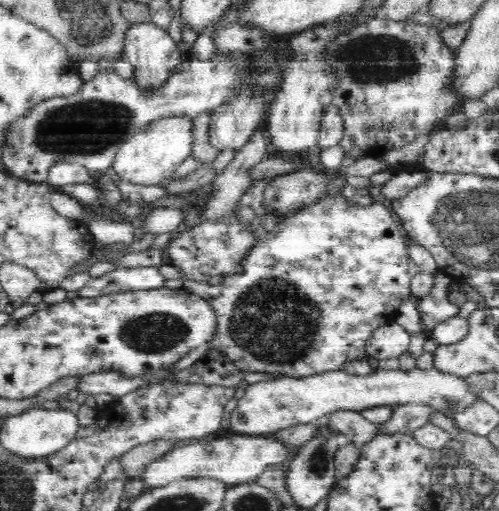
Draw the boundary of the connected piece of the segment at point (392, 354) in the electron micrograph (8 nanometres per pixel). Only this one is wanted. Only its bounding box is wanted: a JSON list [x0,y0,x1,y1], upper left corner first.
[367,323,412,359]

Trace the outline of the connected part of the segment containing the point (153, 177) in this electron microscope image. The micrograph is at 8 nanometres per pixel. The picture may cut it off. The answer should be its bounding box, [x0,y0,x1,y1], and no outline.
[112,117,193,186]

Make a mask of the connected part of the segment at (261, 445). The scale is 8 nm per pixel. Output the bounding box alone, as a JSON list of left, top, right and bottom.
[139,432,292,490]

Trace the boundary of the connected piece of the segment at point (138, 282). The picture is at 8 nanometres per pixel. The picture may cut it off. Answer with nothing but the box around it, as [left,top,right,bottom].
[78,267,166,298]

